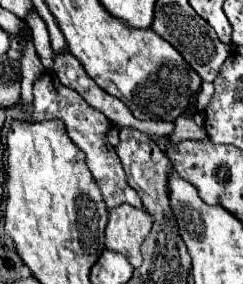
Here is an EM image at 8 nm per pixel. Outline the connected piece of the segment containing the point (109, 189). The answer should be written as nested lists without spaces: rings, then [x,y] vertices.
[[[45,72],[43,76],[39,76],[33,84],[33,110],[31,110],[31,118],[33,120],[51,120],[51,118],[59,118],[65,122],[69,136],[73,138],[73,142],[77,144],[77,148],[81,148],[87,154],[87,164],[89,170],[93,172],[93,178],[97,180],[101,194],[105,198],[107,208],[119,206],[119,204],[131,204],[135,208],[143,208],[141,206],[141,198],[137,196],[137,192],[127,184],[123,166],[119,162],[119,156],[115,154],[115,148],[107,142],[107,132],[111,128],[111,120],[99,112],[97,108],[93,108],[91,104],[87,104],[75,90],[63,86],[59,82],[59,78],[51,72]]]

